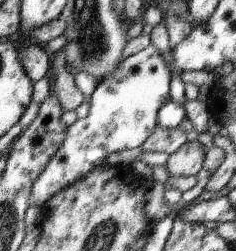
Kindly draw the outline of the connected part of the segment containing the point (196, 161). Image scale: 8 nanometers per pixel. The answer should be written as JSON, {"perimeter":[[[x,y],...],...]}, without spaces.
{"perimeter":[[[192,135],[182,147],[178,147],[172,155],[168,155],[164,169],[168,169],[170,177],[196,177],[196,173],[204,167],[206,151]]]}

